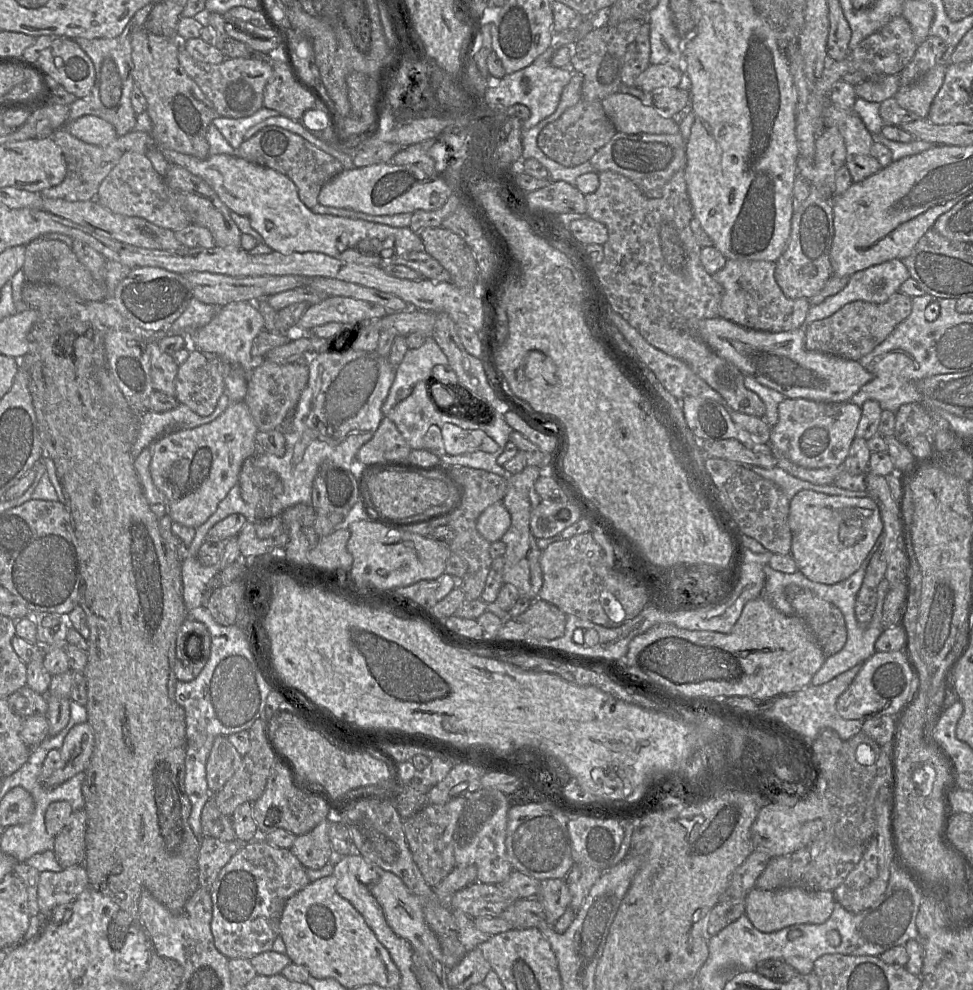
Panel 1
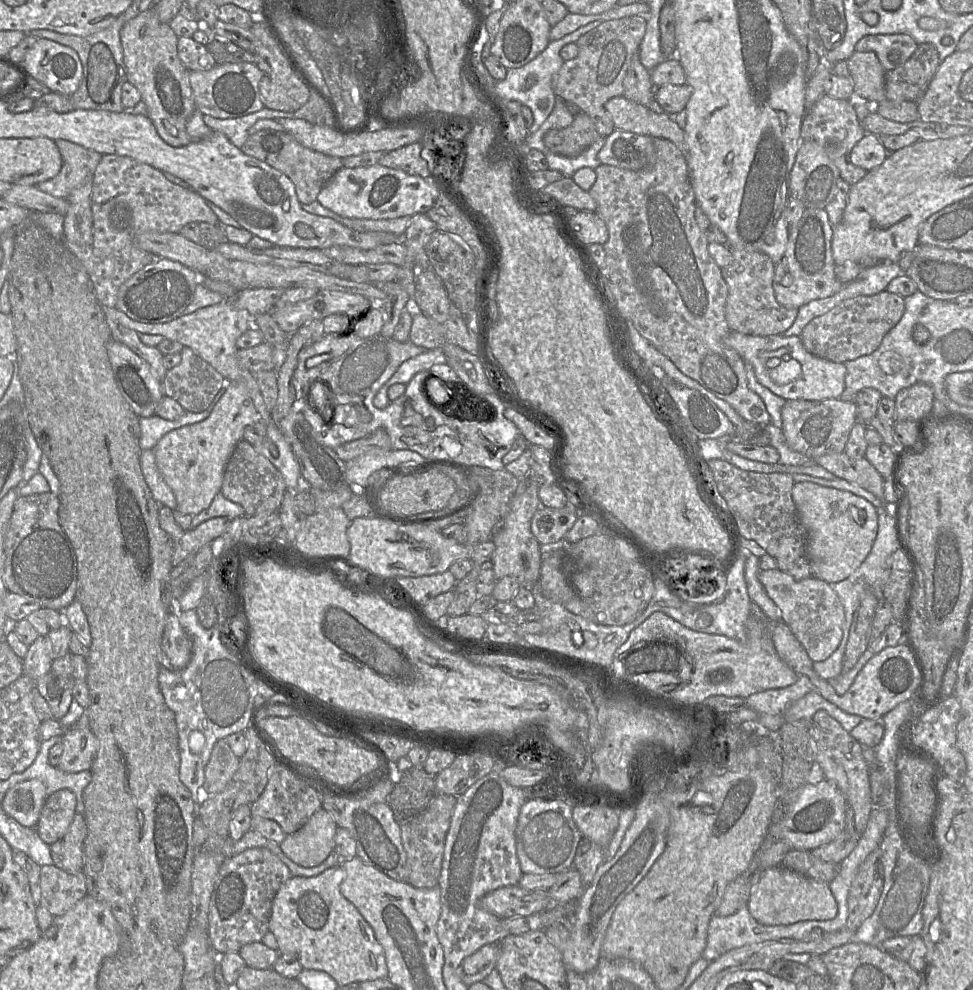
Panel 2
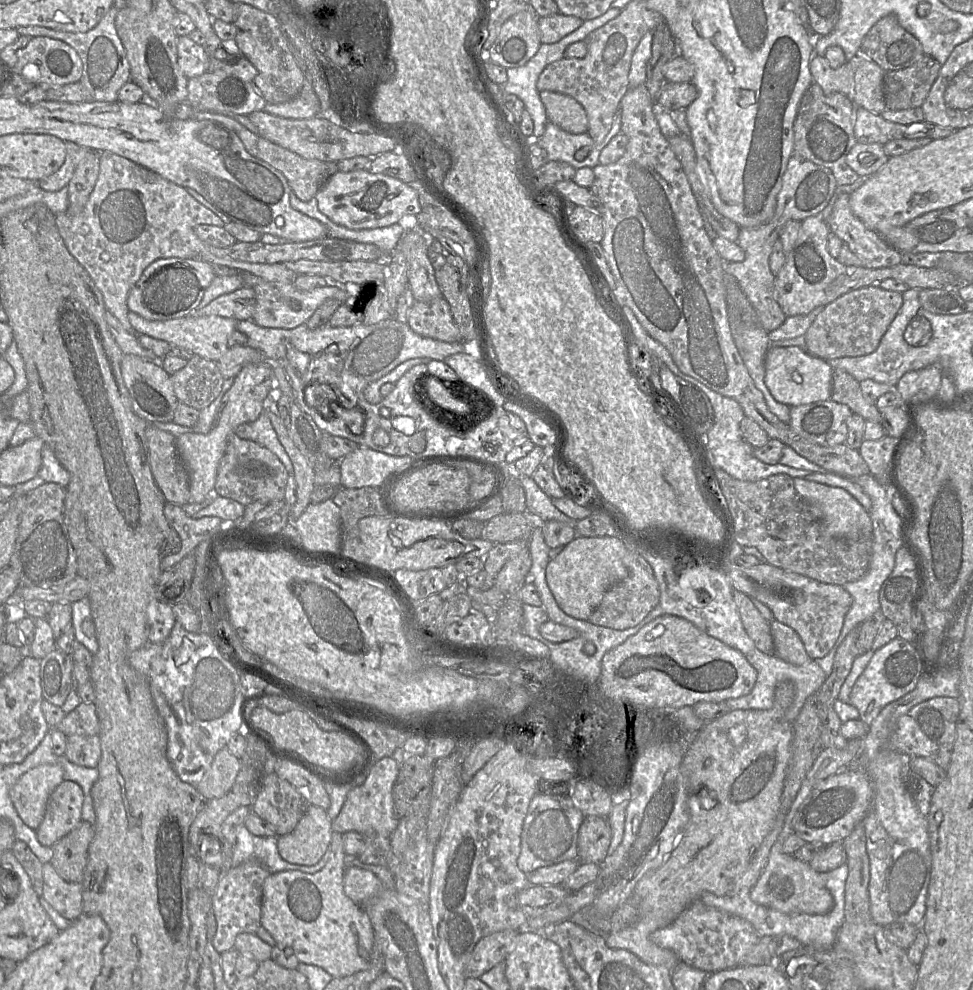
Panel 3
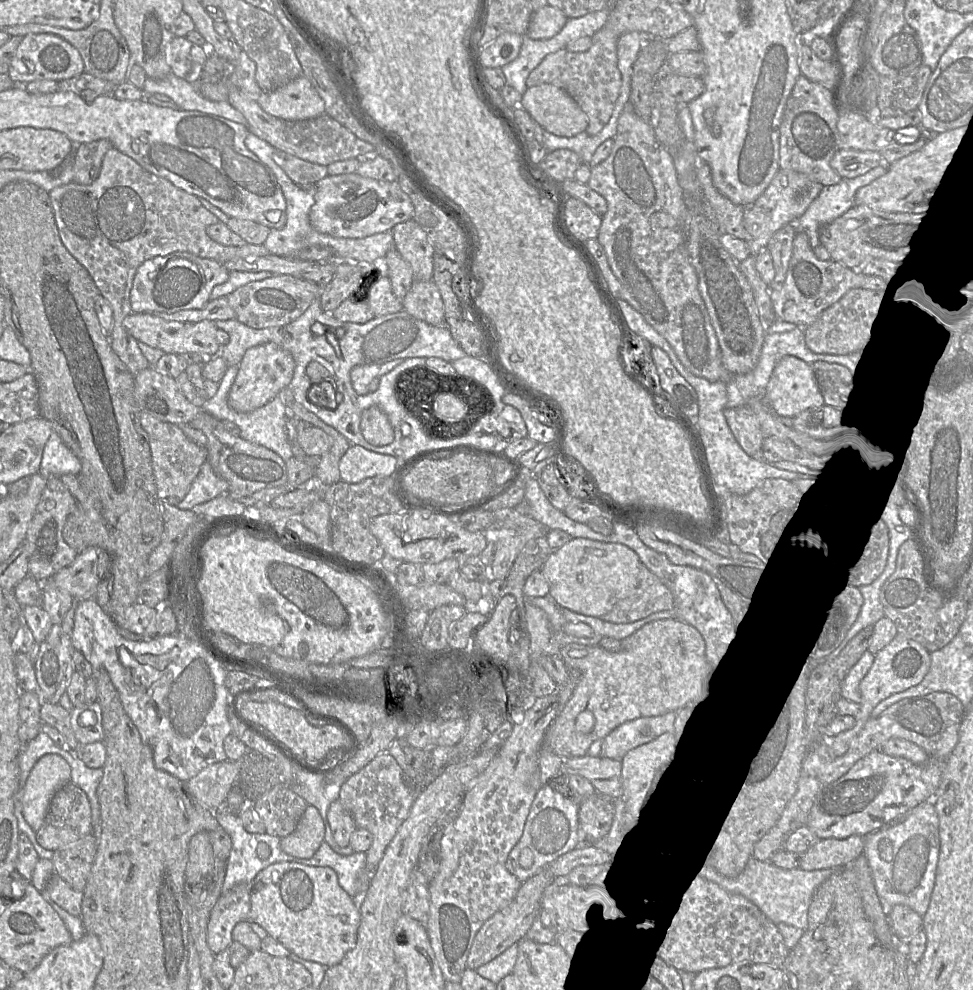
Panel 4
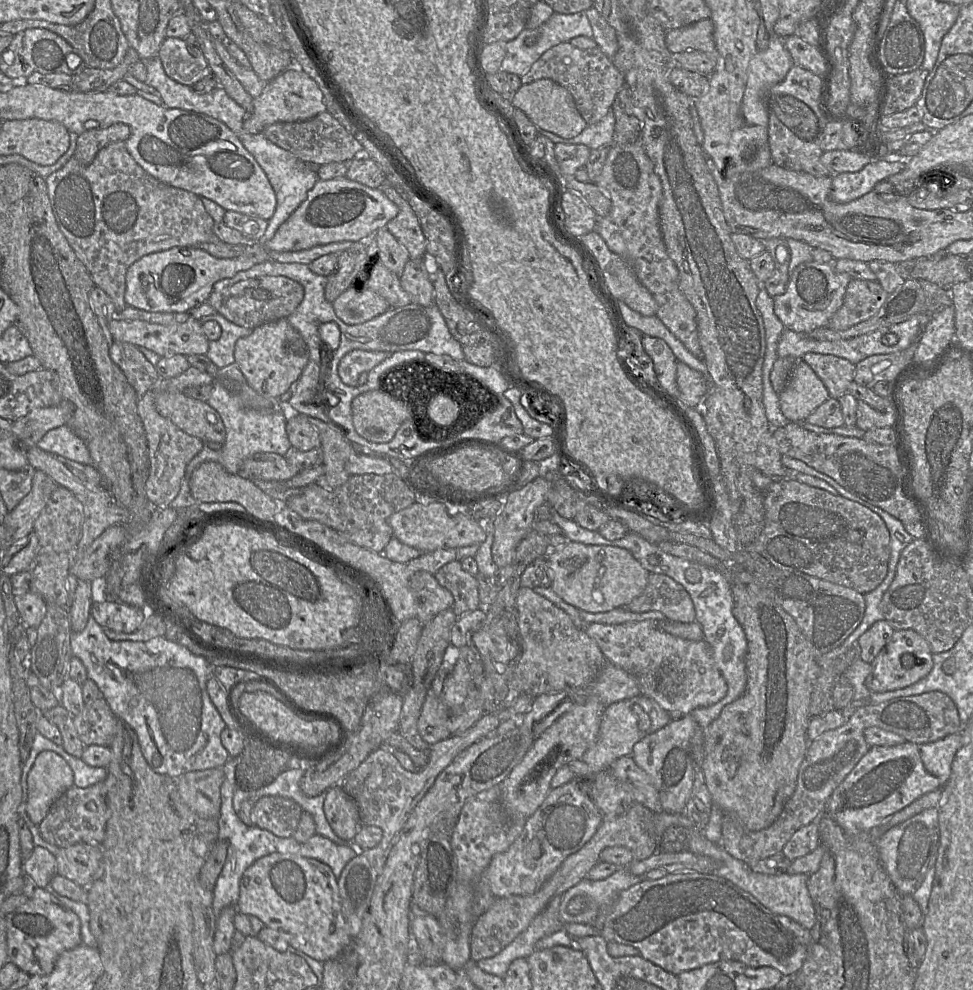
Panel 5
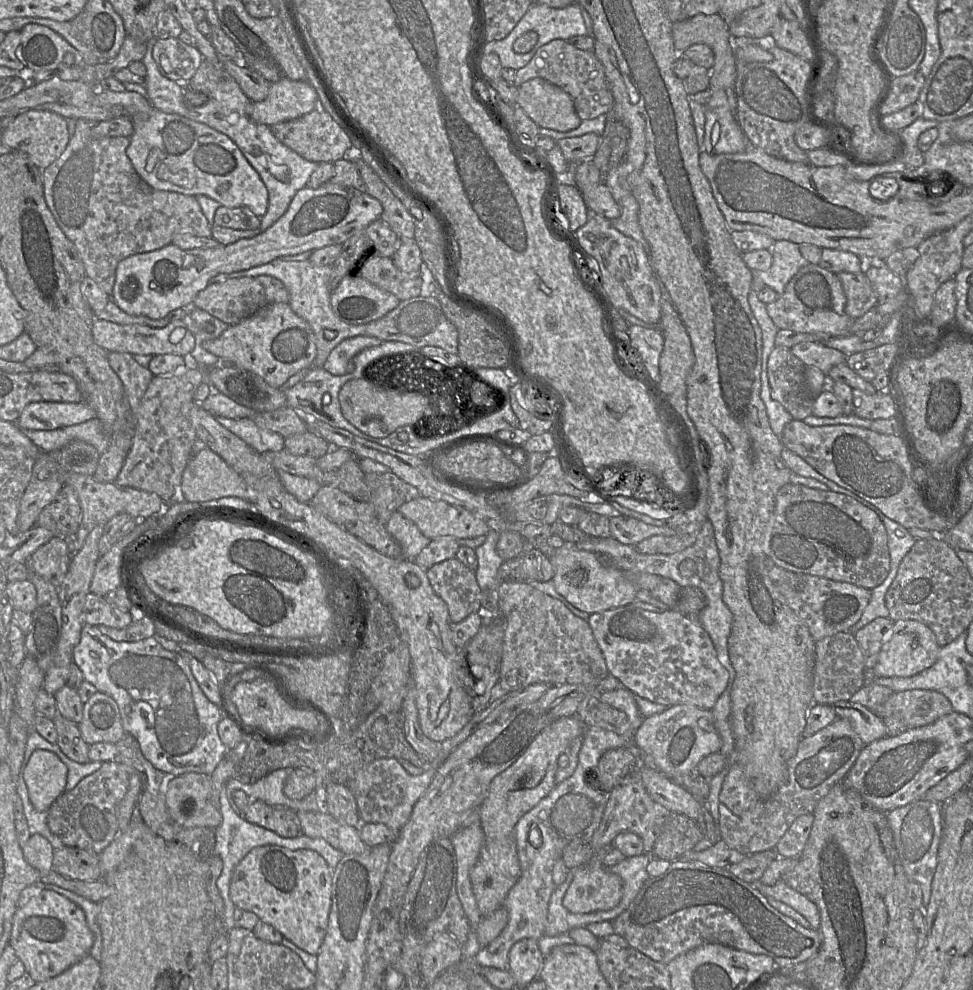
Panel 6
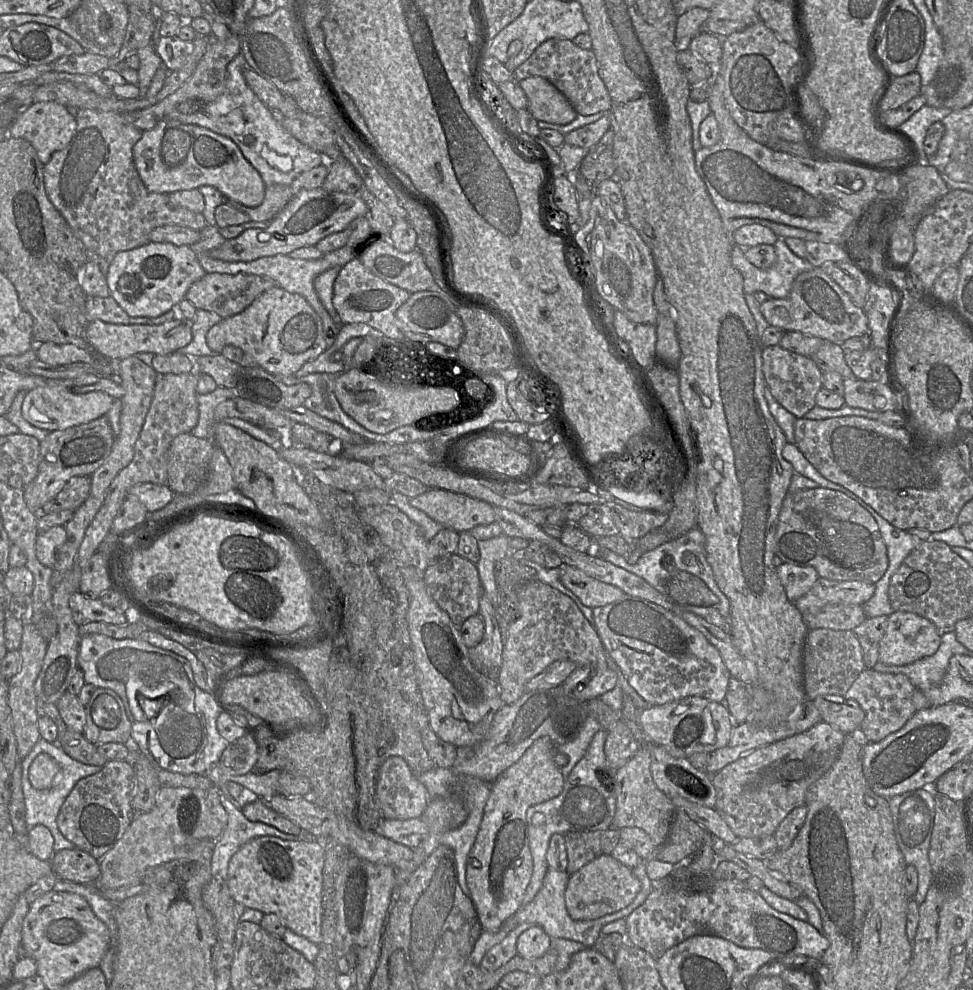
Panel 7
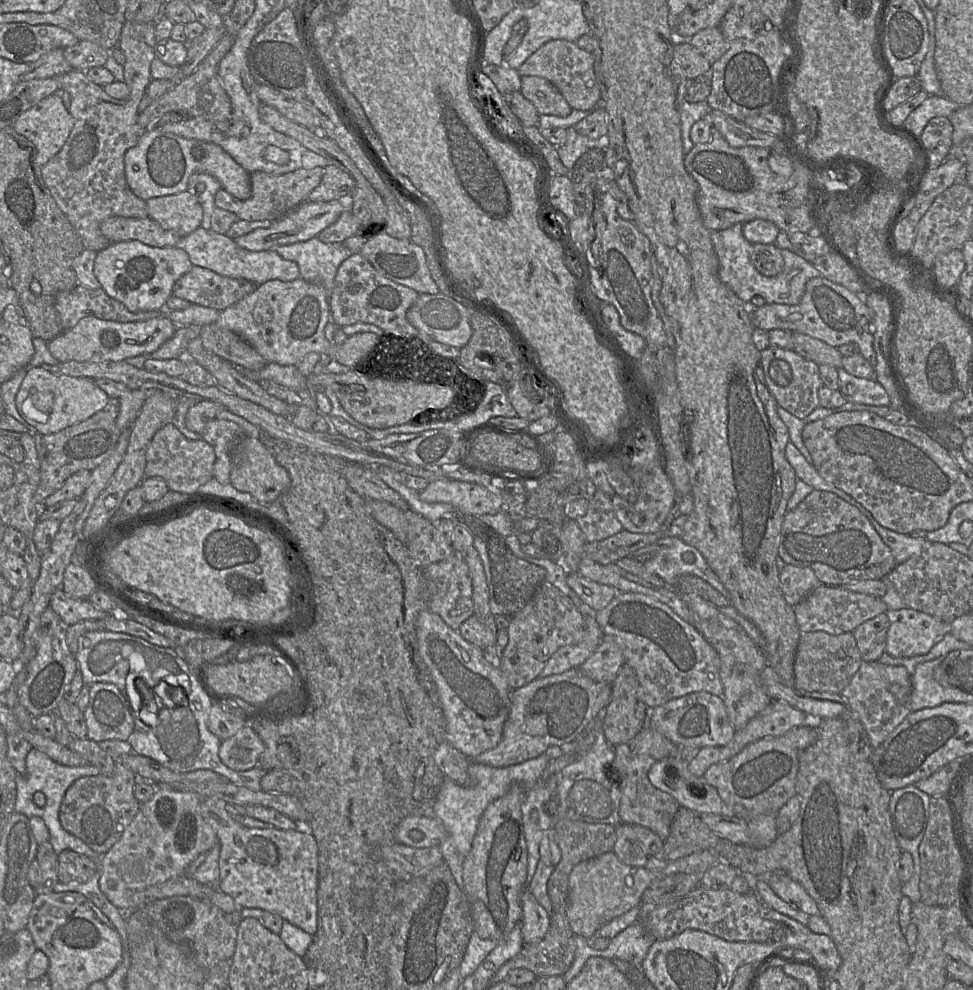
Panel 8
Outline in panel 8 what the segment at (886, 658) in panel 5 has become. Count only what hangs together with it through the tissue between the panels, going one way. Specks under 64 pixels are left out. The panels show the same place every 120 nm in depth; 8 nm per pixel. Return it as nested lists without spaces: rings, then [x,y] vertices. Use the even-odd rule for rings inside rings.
[[[911,608],[886,612],[890,628],[885,653],[895,658],[911,658],[927,654],[950,632],[950,625]]]

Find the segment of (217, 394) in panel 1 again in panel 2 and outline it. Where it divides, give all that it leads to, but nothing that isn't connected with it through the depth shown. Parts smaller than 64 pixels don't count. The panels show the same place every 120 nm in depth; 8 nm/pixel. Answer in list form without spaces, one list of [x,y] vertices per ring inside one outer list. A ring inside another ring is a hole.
[[[183,348],[181,359],[178,366],[167,371],[162,382],[163,394],[177,401],[185,412],[201,413],[212,404],[226,379],[213,366],[197,356],[190,348]]]

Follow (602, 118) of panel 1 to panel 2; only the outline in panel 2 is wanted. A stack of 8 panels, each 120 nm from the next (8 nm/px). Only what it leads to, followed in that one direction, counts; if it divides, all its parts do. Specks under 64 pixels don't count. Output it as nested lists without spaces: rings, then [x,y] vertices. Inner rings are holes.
[[[579,111],[570,126],[549,130],[543,141],[552,153],[573,158],[579,156],[600,137],[593,120],[585,112]]]

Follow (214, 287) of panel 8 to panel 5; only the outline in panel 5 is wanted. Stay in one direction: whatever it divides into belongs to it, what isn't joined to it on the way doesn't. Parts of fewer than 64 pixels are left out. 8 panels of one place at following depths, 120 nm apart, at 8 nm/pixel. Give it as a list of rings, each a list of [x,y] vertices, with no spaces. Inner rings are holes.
[[[258,276],[242,280],[220,291],[213,291],[207,303],[216,313],[243,328],[254,329],[263,324],[288,318],[304,298],[303,286],[284,276]]]

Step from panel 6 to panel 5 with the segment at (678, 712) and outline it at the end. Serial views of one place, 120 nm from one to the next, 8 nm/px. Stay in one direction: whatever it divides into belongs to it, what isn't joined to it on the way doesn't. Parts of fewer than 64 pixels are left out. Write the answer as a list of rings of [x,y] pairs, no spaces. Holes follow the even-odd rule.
[[[690,714],[683,715],[656,732],[645,736],[633,747],[632,758],[651,778],[659,792],[664,812],[684,813],[690,798],[694,781],[691,738],[695,724],[698,723]]]

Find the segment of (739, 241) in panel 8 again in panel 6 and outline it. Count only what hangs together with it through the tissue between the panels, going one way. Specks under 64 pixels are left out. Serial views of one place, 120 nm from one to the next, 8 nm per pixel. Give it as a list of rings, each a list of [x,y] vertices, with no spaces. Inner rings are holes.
[[[787,240],[774,241],[771,247],[772,265],[768,270],[751,270],[753,281],[751,290],[757,293],[764,287],[783,294],[791,278],[809,263],[801,254],[797,243]]]

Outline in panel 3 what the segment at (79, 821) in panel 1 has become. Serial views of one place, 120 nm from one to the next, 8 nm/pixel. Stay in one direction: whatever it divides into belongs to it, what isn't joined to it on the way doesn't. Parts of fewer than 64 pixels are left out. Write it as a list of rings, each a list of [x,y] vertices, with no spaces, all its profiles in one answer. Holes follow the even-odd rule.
[[[81,821],[70,833],[55,843],[49,862],[69,883],[82,883],[88,861],[88,848],[94,837],[94,827]]]

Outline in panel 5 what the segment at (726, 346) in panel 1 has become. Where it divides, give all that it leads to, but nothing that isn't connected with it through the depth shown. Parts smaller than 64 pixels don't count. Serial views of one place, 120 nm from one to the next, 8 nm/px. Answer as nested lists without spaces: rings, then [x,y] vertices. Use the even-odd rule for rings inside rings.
[[[803,360],[796,361],[786,387],[778,394],[780,409],[788,422],[802,423],[829,399],[822,380]]]

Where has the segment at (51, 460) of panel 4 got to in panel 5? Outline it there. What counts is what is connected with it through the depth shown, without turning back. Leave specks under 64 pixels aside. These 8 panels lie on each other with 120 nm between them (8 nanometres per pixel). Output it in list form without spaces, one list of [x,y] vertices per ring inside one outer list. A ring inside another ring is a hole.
[[[67,425],[49,430],[37,446],[43,451],[62,456],[71,461],[83,465],[92,465],[86,445]]]

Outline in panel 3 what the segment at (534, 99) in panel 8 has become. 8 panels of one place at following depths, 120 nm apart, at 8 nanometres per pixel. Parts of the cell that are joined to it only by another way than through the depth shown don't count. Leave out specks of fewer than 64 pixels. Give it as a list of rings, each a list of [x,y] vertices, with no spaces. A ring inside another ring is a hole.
[[[546,90],[541,91],[539,96],[549,122],[571,134],[588,131],[587,114],[582,105],[574,98]]]

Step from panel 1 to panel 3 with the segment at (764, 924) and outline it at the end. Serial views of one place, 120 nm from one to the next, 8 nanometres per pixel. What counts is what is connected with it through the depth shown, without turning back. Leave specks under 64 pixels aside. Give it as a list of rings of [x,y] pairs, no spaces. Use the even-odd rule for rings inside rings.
[[[783,827],[778,839],[771,848],[762,874],[749,891],[750,898],[759,905],[786,914],[826,914],[832,909],[834,901],[821,879],[820,873],[815,871],[809,863],[803,862],[783,851],[783,844],[792,833],[791,827]]]

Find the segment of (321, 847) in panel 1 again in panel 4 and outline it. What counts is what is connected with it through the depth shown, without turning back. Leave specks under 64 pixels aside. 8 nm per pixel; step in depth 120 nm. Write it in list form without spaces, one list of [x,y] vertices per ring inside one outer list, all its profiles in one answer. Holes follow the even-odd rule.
[[[308,805],[294,831],[281,838],[281,849],[296,858],[311,858],[324,841],[325,826],[314,806]]]

